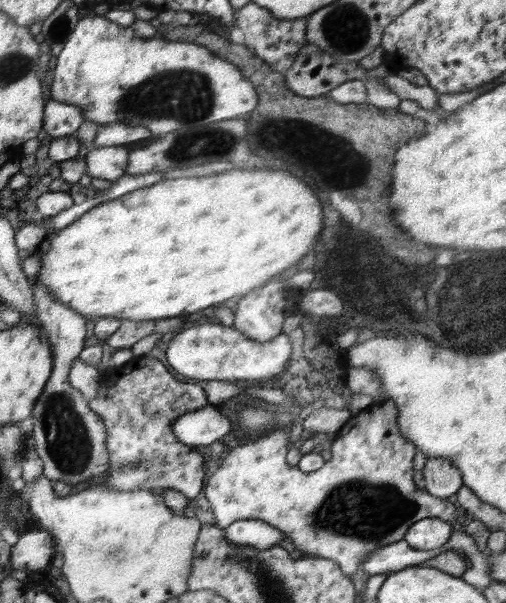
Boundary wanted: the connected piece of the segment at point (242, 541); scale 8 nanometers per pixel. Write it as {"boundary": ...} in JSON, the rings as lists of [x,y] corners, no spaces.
{"boundary":[[[259,519],[235,521],[223,530],[223,535],[235,547],[251,547],[251,549],[259,549],[259,551],[267,551],[273,545],[277,547],[279,541],[287,539],[283,532]]]}

